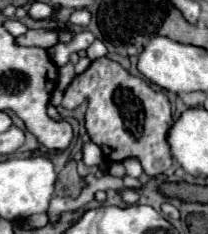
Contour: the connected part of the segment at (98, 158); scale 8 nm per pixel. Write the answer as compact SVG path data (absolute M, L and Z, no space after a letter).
M89 141L89 143L85 143L83 145L83 163L85 165L101 165L105 159L103 159L103 153L101 153L101 149L93 143L93 141Z

